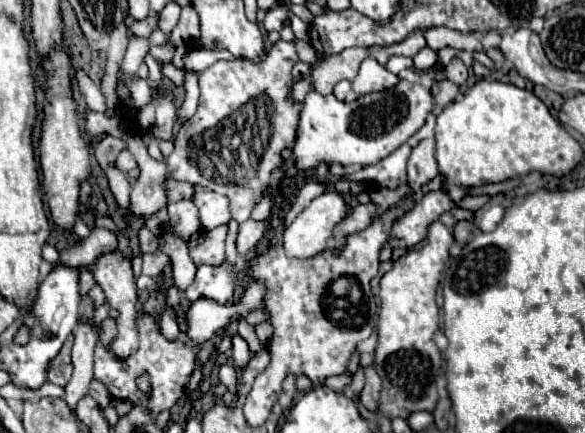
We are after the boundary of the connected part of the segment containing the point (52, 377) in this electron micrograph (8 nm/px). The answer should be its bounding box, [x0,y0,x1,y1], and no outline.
[46,334,74,386]

